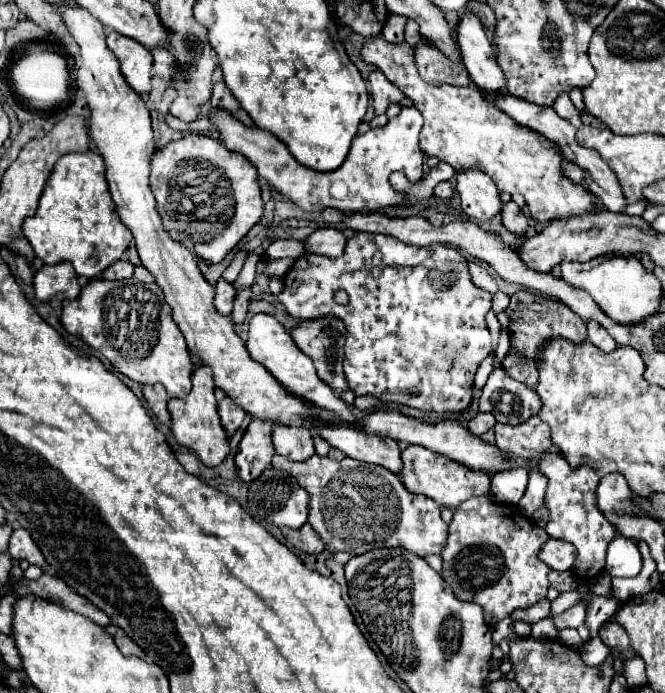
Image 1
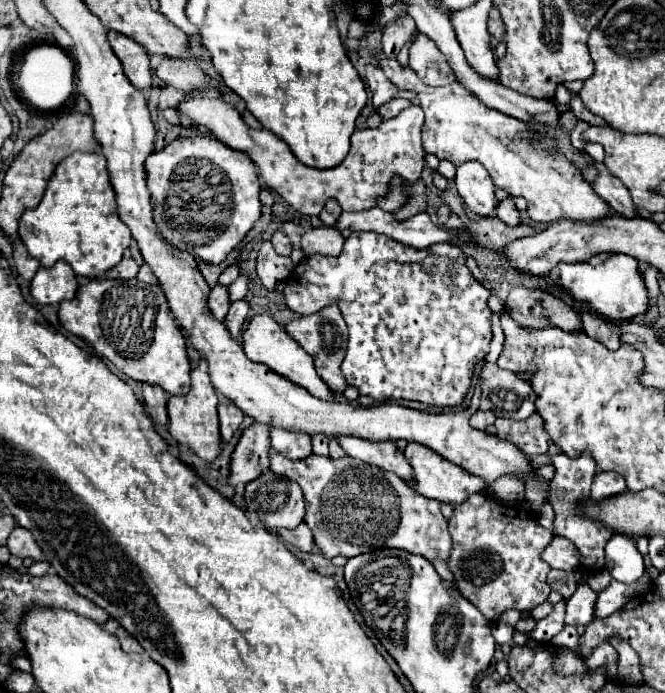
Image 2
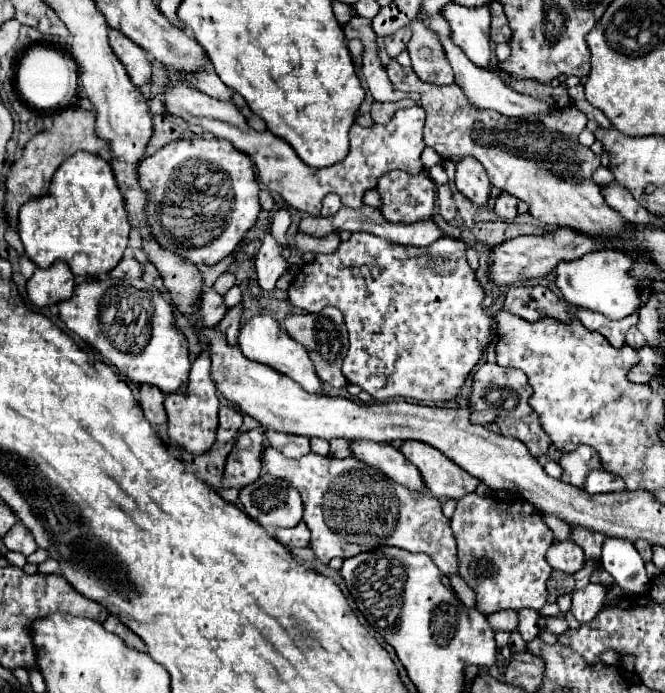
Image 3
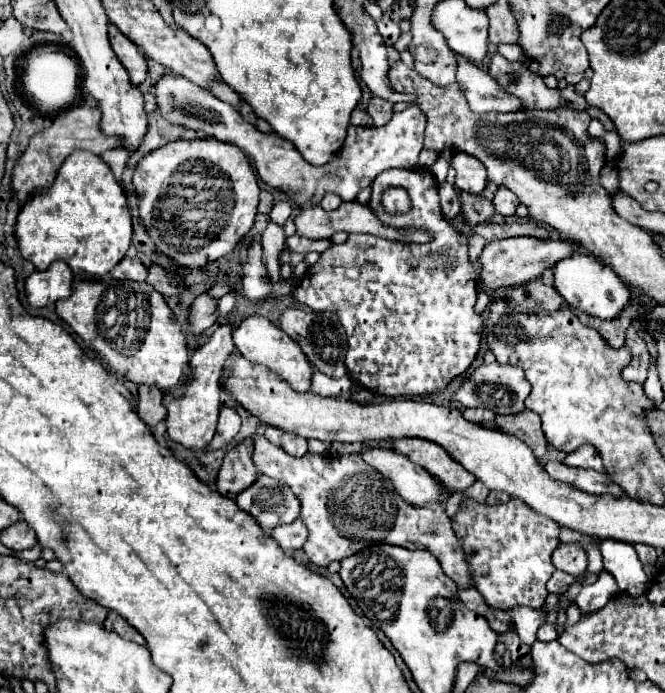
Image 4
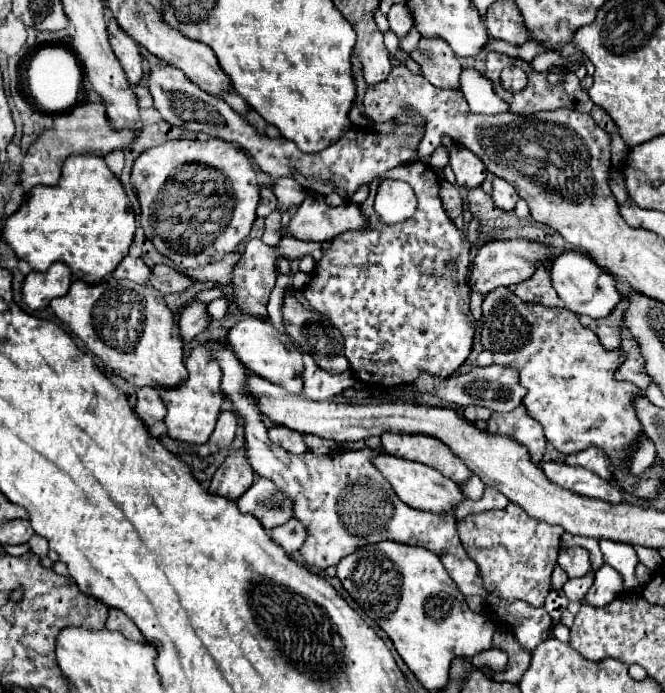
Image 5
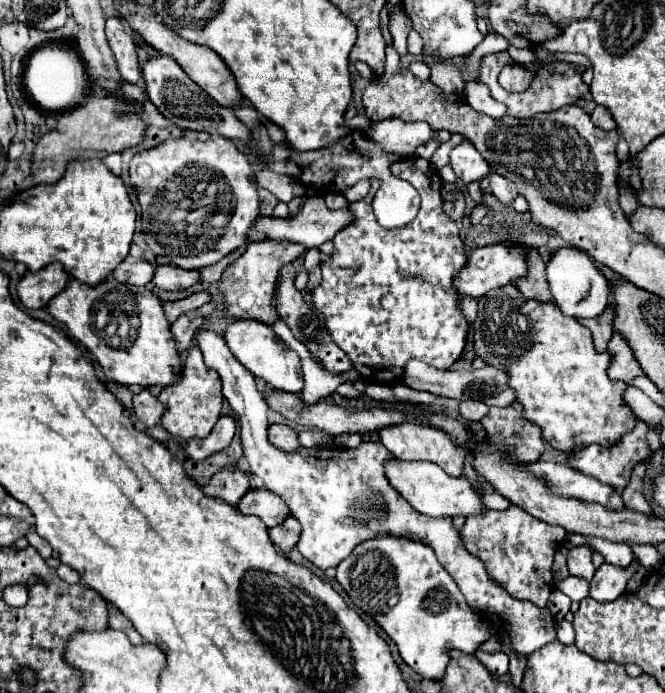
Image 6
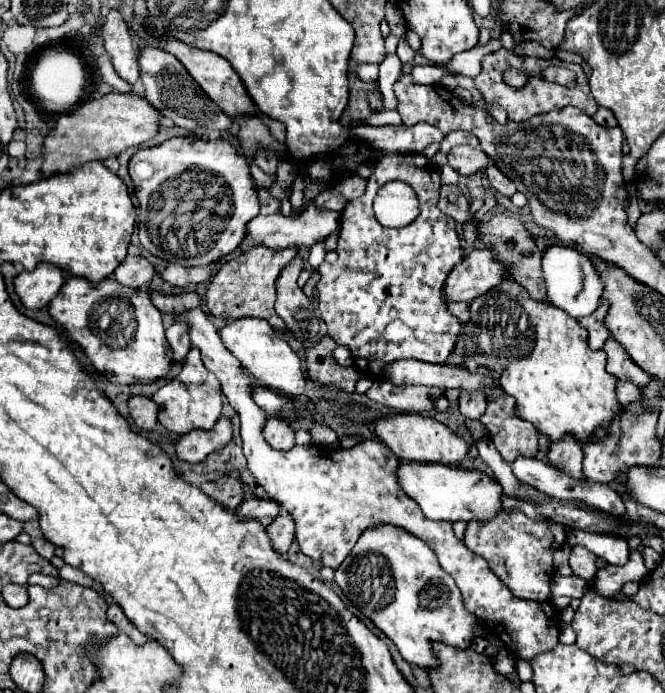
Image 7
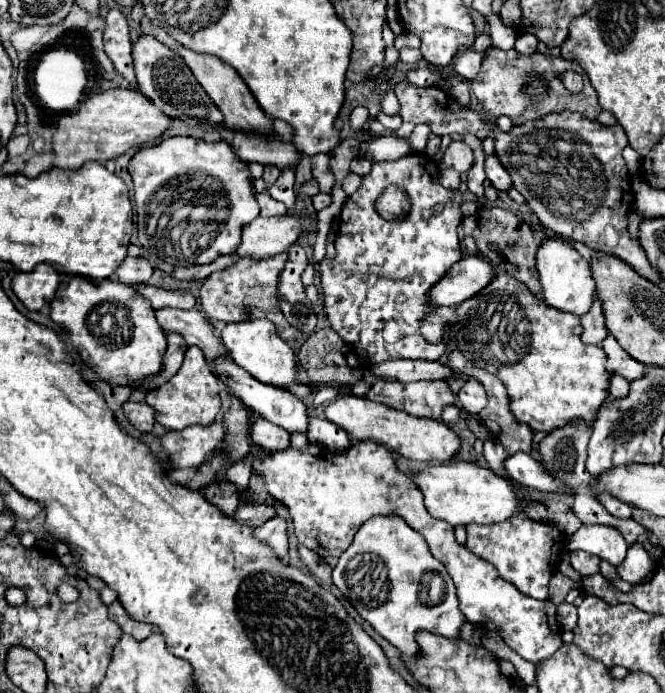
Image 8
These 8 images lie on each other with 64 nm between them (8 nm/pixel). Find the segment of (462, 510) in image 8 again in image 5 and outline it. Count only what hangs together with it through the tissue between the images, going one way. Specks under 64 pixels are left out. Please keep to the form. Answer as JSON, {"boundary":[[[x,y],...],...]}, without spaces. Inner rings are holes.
{"boundary":[[[380,454],[374,460],[376,468],[380,468],[380,472],[384,474],[384,478],[392,484],[394,492],[398,494],[398,498],[402,502],[406,502],[408,506],[416,508],[416,510],[424,510],[424,512],[434,512],[434,514],[442,514],[442,512],[450,512],[456,510],[460,502],[466,500],[462,486],[456,484],[454,480],[442,476],[436,468],[432,466],[424,466],[420,462],[410,462],[410,460],[402,460],[390,454]]]}

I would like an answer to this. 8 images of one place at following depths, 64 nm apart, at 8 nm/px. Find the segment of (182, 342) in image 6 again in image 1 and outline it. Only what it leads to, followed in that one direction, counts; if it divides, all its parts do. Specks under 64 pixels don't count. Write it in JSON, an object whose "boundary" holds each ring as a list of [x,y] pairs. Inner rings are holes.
{"boundary":[[[220,278],[218,284],[216,284],[216,296],[214,296],[214,306],[216,306],[220,316],[228,316],[230,314],[234,296],[236,296],[236,292],[234,292],[232,284],[226,282],[224,278]]]}

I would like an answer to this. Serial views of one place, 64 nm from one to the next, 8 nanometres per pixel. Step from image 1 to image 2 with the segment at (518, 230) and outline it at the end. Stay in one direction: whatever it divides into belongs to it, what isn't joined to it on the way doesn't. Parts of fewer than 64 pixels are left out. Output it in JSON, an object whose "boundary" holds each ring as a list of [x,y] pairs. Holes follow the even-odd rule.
{"boundary":[[[510,196],[498,202],[498,206],[496,206],[496,216],[498,216],[504,224],[508,224],[508,226],[518,226],[518,224],[520,224],[520,214],[518,214],[516,204],[514,204],[514,200],[512,200]]]}

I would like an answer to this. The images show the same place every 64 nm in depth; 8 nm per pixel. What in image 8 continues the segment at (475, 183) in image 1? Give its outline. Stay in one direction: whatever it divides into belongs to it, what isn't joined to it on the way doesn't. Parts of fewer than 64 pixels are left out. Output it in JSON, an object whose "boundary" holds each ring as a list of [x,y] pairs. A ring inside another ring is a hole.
{"boundary":[[[452,140],[450,146],[446,148],[442,160],[438,162],[440,170],[456,170],[456,172],[468,172],[474,164],[474,154],[472,154],[472,148],[468,144],[464,144],[462,140]]]}

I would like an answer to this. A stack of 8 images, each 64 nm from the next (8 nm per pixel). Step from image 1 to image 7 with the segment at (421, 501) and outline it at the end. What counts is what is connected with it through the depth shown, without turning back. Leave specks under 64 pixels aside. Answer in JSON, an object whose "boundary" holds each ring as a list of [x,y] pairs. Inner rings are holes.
{"boundary":[[[192,308],[182,314],[164,314],[166,322],[184,322],[190,330],[190,342],[202,352],[204,366],[216,374],[222,384],[222,392],[240,416],[244,456],[256,482],[266,494],[290,512],[296,524],[296,540],[300,550],[312,560],[338,568],[348,552],[354,548],[360,532],[368,526],[386,522],[396,524],[414,536],[422,538],[436,554],[440,566],[454,578],[462,592],[464,608],[474,614],[488,630],[498,632],[498,638],[518,658],[532,660],[538,654],[554,650],[560,634],[560,618],[550,602],[534,602],[516,598],[510,588],[496,578],[488,562],[482,556],[470,552],[452,532],[448,522],[432,522],[420,512],[420,506],[404,494],[396,472],[398,458],[380,440],[362,440],[354,448],[322,448],[316,444],[295,445],[289,451],[274,450],[262,438],[262,426],[268,418],[250,400],[250,376],[244,374],[240,362],[226,350],[216,332],[216,326],[208,320],[202,308]]]}

